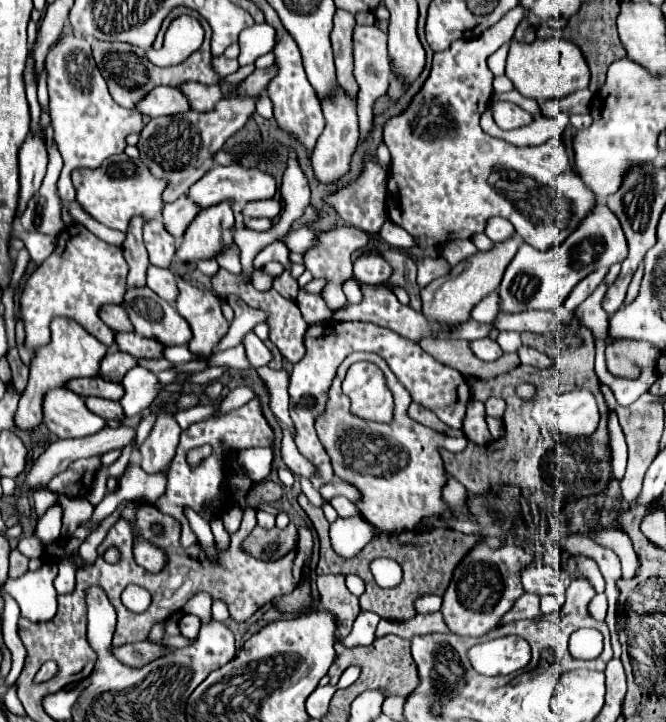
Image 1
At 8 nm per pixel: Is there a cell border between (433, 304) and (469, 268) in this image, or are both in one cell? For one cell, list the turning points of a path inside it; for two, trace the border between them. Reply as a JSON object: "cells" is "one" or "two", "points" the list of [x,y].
{"cells":"one","points":[[456,292]]}

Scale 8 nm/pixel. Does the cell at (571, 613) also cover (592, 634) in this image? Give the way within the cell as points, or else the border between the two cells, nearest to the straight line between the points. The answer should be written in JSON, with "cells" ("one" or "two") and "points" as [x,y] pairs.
{"cells":"two","points":[[603,635],[597,629],[594,628],[578,629],[577,631],[574,631],[574,633],[572,633],[572,636],[570,637],[570,651]]}

